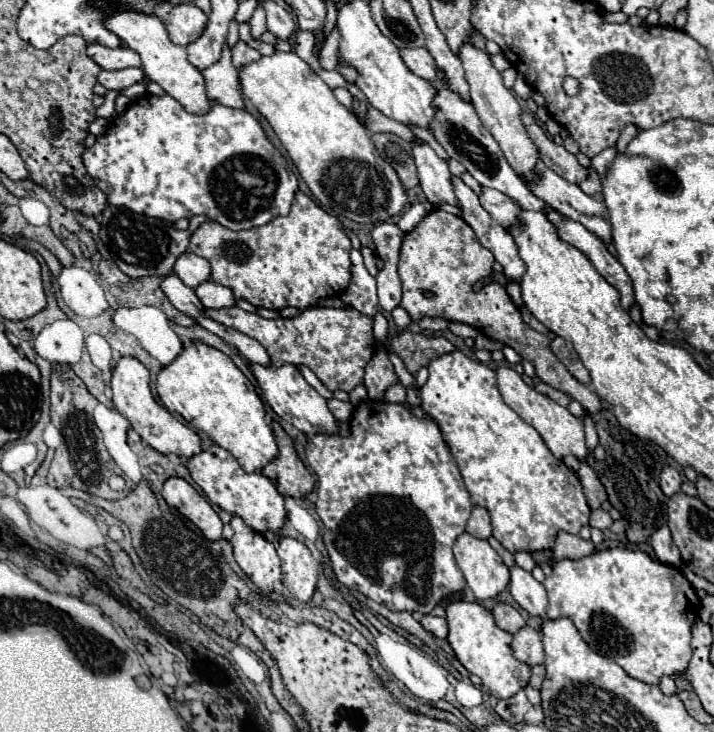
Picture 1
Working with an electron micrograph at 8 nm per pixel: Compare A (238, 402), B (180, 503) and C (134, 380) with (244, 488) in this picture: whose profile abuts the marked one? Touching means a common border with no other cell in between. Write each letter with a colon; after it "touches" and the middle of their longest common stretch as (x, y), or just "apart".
A: touches (236, 459)
B: touches (209, 501)
C: touches (193, 455)

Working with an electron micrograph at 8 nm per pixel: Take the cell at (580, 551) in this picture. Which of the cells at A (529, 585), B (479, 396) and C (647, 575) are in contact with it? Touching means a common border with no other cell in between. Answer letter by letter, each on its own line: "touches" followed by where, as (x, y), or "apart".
A: apart
B: touches (563, 530)
C: touches (573, 559)

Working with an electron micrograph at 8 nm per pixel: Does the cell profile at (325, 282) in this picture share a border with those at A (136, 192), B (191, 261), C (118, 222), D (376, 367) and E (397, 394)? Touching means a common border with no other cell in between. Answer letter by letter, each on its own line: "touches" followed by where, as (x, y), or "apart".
A: touches (257, 225)
B: touches (204, 259)
C: touches (192, 232)
D: apart
E: apart

